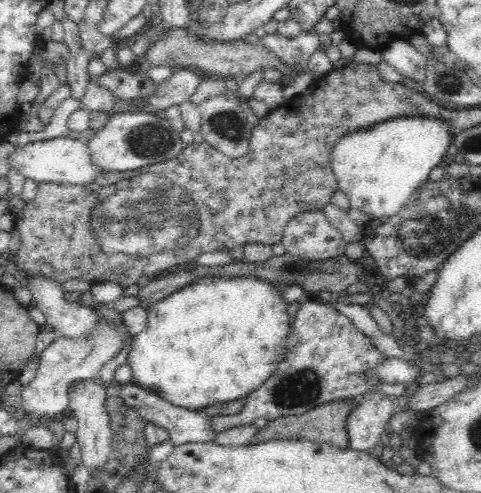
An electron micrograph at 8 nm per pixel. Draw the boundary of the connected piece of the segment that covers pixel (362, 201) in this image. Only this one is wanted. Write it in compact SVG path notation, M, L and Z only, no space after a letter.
M422 115L391 118L366 130L344 135L331 154L338 188L350 200L350 206L372 219L398 214L418 186L428 178L434 166L446 164L442 156L453 144L450 125Z

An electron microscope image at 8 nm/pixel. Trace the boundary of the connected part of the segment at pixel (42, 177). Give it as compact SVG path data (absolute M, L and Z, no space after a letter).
M68 133L63 136L58 136L51 139L39 139L26 144L25 146L18 146L14 150L14 154L10 156L9 160L11 168L15 168L25 178L31 178L36 183L56 183L66 185L85 185L92 182L97 174L102 172L90 159L90 151L88 151L88 144L70 137Z

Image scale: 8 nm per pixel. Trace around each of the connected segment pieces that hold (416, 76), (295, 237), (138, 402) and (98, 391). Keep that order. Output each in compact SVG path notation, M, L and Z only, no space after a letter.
M396 39L384 46L381 55L402 76L423 84L427 62L412 44Z
M310 210L300 212L290 218L283 230L280 240L284 244L288 254L296 256L304 255L310 260L326 260L342 254L346 248L347 241L342 233L326 218L323 210Z
M131 383L117 386L117 389L117 396L124 399L124 402L132 407L132 409L136 409L138 415L140 415L147 424L154 423L168 430L170 438L175 445L186 444L186 442L207 443L213 441L214 437L218 434L212 429L212 418L183 407L176 407L152 391L148 391L144 387L139 387L138 384Z
M87 379L74 382L69 387L69 409L78 419L78 430L75 433L80 446L81 462L90 476L101 471L111 455L111 427L106 409L106 386L98 379Z

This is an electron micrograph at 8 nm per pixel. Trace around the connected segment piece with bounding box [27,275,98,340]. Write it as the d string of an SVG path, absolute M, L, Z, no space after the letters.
M34 275L27 286L33 294L35 307L43 312L46 323L58 336L69 340L90 338L98 320L92 307L68 302L60 283L50 278Z

